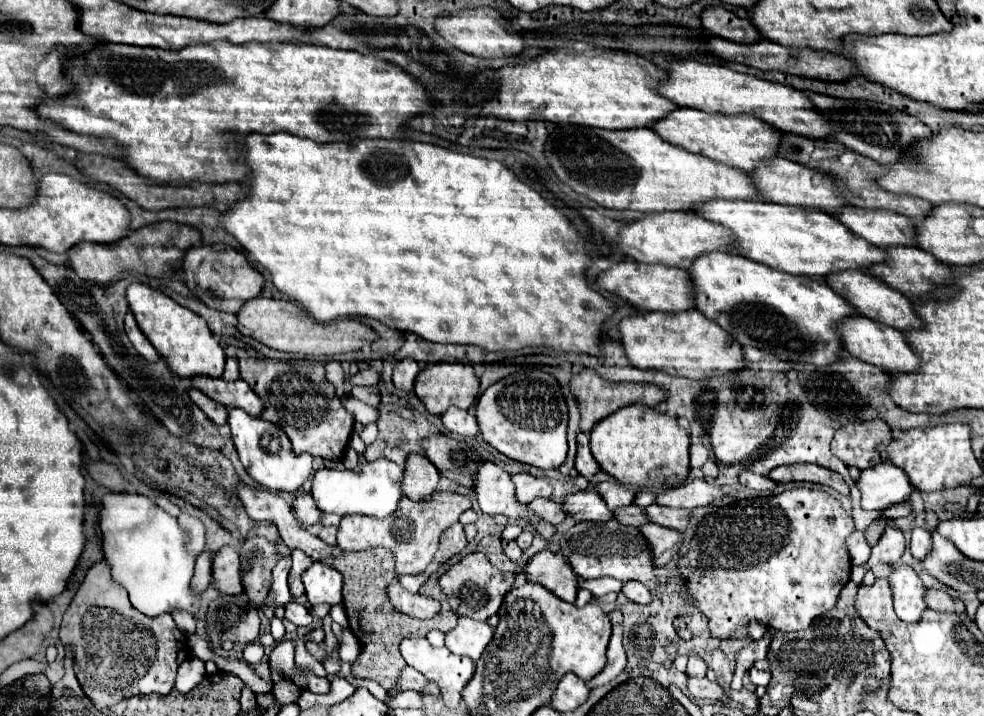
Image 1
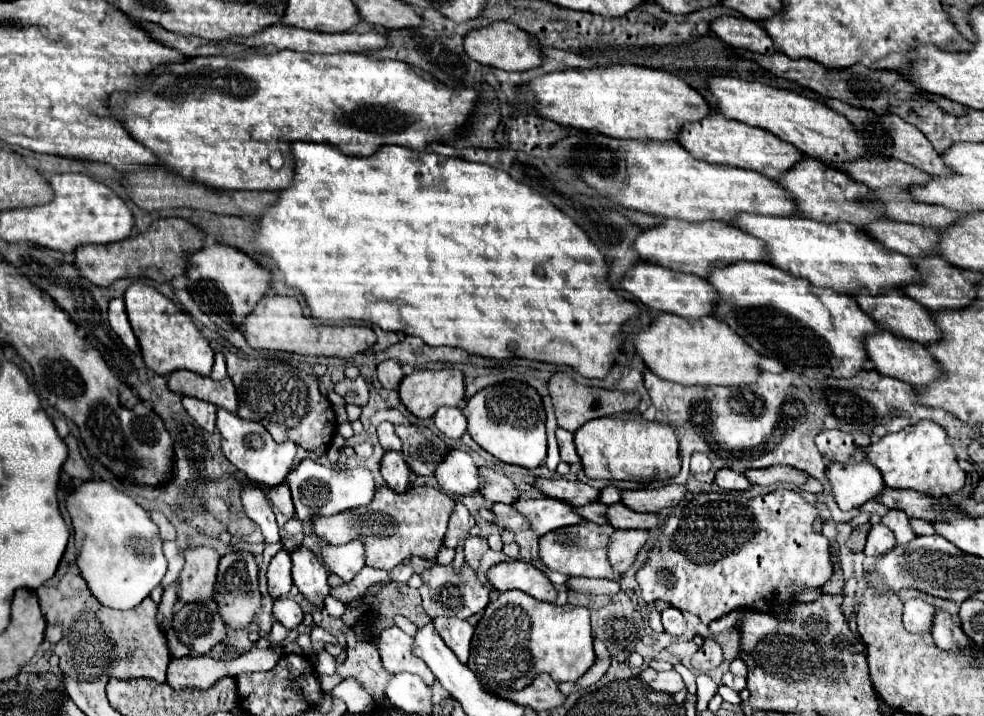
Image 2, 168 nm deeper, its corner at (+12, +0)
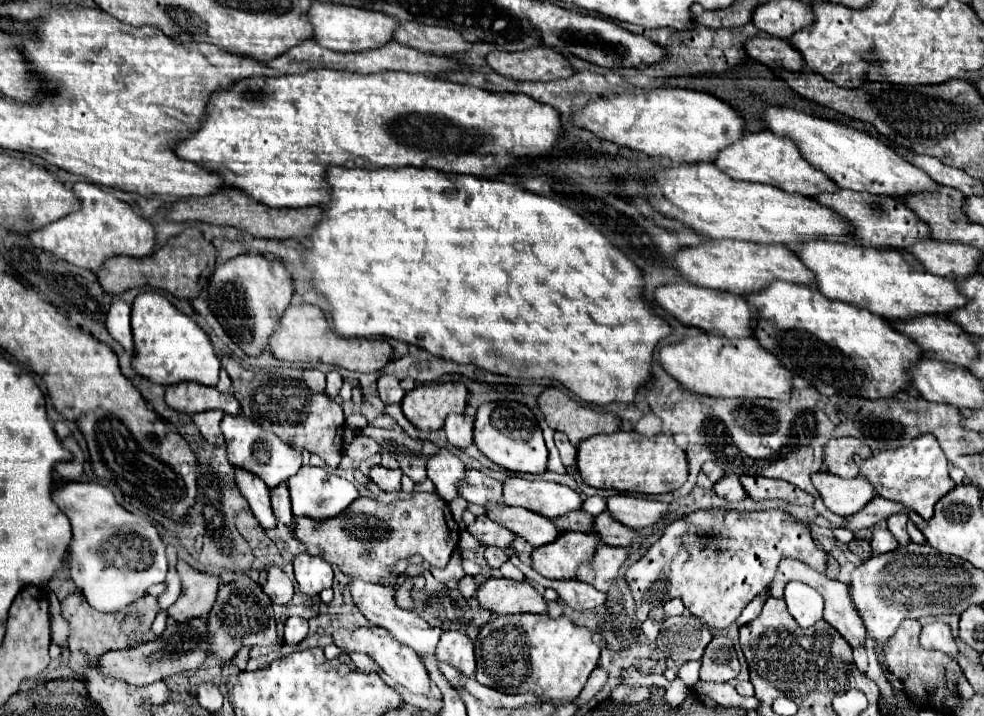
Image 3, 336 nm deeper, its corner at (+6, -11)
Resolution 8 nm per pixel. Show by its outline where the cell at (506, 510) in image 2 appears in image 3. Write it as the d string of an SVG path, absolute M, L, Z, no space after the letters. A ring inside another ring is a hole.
M487 515L477 517L477 521L467 527L467 531L471 535L475 535L483 545L495 545L495 547L503 547L503 549L511 547L513 541L517 539L517 535L513 531L491 521Z

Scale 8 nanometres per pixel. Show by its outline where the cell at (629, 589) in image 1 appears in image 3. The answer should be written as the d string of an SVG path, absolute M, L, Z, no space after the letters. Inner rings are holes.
M521 565L521 571L525 573L527 579L543 585L543 587L551 587L559 593L561 601L569 607L573 607L575 611L587 611L587 609L595 609L599 605L605 605L607 601L607 593L601 593L597 591L593 585L589 583L583 583L583 581L551 581L551 579L545 579L543 575L539 575L535 569L531 567L525 567Z

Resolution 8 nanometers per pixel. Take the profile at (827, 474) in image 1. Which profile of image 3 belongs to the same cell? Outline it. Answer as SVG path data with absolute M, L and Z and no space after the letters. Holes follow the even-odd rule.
M741 477L741 485L745 487L747 495L755 501L763 499L783 499L795 505L813 505L815 497L801 491L799 487L793 487L791 483L785 483L783 479L767 479L767 477Z

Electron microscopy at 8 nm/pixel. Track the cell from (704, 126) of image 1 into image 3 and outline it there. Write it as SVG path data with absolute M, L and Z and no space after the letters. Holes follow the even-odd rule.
M767 131L743 133L739 137L739 141L721 149L713 163L733 179L759 181L759 183L767 183L767 185L779 187L783 191L799 193L799 195L807 195L807 197L819 195L821 191L837 189L837 185L827 175L817 171L813 165L809 165L801 157L801 153L797 151L797 147L793 147L793 143L785 143L785 139L777 139L775 135L769 135Z

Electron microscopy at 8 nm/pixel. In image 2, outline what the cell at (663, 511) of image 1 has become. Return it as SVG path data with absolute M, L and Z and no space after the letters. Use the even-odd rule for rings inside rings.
M611 504L607 508L607 520L613 524L613 528L619 530L649 530L659 524L659 518L655 514L633 512L623 504Z

